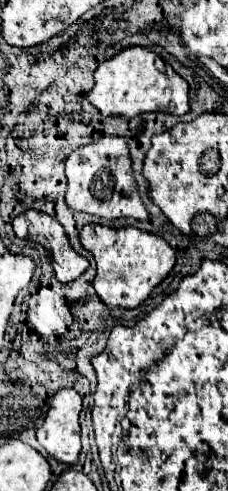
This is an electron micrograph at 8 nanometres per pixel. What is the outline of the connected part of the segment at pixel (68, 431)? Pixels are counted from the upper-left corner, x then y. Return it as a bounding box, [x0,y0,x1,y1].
[37,388,81,466]

